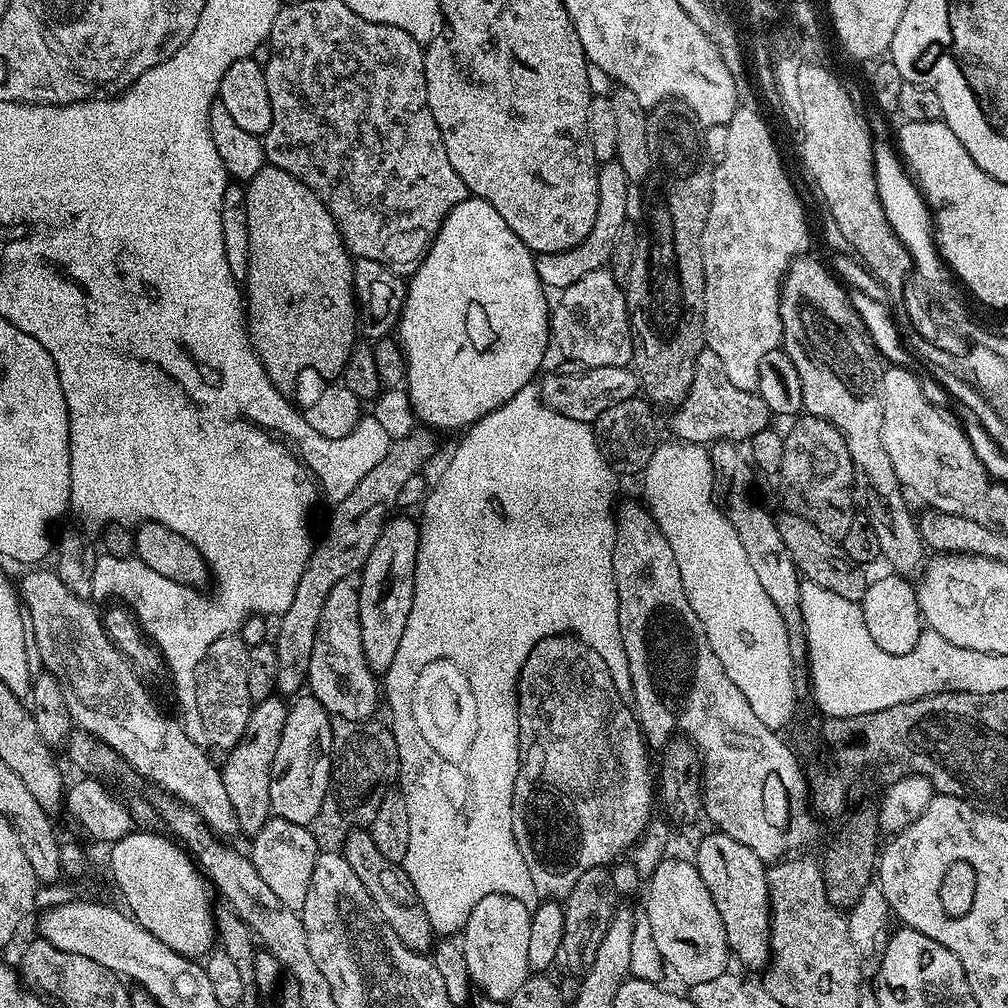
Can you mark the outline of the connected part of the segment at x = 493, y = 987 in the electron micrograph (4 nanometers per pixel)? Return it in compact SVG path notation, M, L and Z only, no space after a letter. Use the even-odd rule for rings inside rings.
M492 893L484 895L474 910L468 913L467 922L462 929L463 940L460 947L466 960L471 981L483 991L487 999L498 1001L501 1004L511 1001L511 998L519 986L528 980L531 968L529 966L529 955L527 947L530 946L530 922L532 921L531 909L525 905L521 897L507 893Z

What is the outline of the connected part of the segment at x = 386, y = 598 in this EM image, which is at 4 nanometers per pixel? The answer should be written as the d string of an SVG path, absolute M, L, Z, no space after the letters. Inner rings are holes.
M408 532L381 534L358 576L362 654L366 654L370 670L377 674L388 671L390 662L394 662L394 653L402 646L402 634L406 634L406 618L410 618L410 606L414 602L414 570L419 541L419 535L412 533L411 536Z

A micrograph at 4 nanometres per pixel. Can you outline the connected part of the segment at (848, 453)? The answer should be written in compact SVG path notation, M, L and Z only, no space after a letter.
M807 414L801 415L800 418L784 436L784 454L778 473L780 492L784 495L783 507L798 516L804 516L811 524L818 526L822 535L836 542L843 541L846 530L850 530L858 514L858 501L854 495L856 466L852 462L852 451L848 449L848 443L844 441L842 433L828 420Z

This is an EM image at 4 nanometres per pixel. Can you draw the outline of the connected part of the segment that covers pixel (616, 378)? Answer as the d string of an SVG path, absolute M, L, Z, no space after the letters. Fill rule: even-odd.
M560 362L556 369L539 381L540 399L547 408L552 408L566 418L594 422L614 402L626 402L626 398L637 395L638 381L631 367L594 366L588 368L585 364L575 362Z

